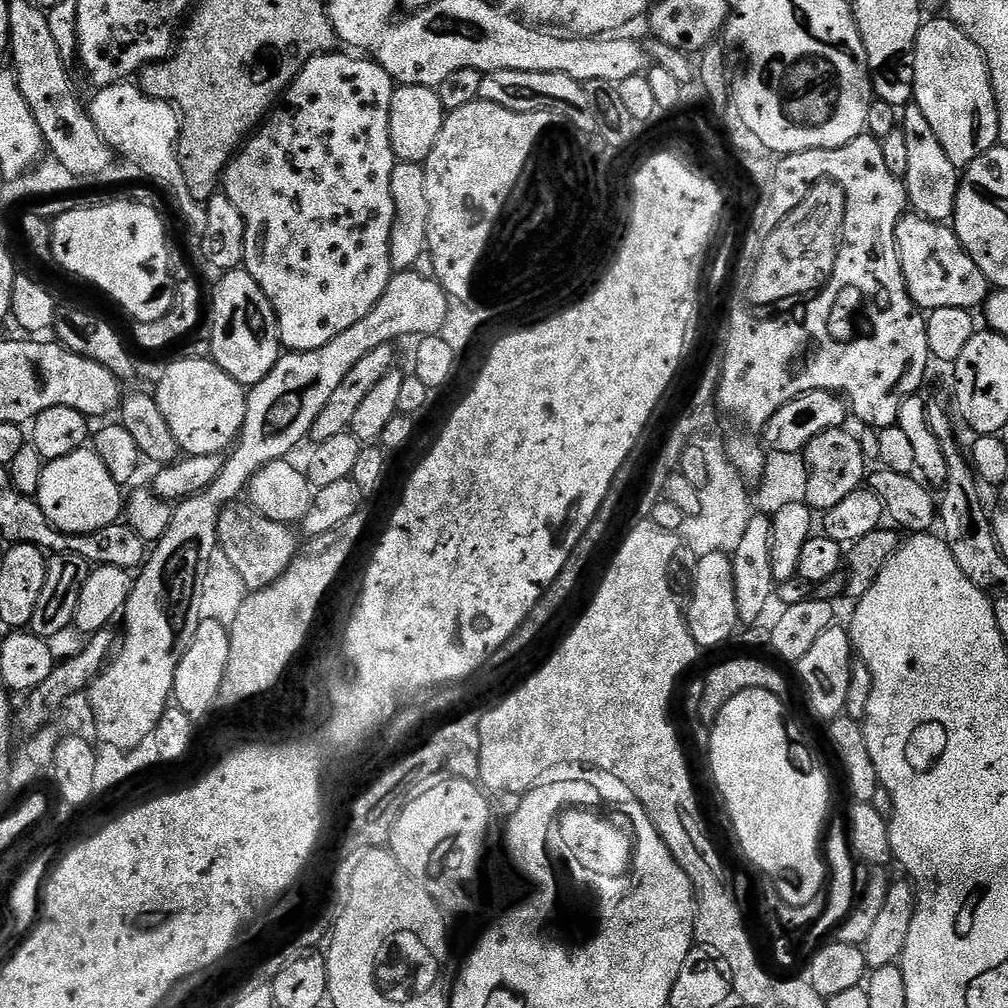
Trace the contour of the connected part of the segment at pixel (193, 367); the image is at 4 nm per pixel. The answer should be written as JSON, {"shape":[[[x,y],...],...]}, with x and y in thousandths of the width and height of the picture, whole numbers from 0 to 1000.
{"shape":[[[187,355],[190,357],[175,357],[159,373],[155,381],[153,392],[157,407],[165,414],[169,423],[169,431],[177,438],[180,449],[188,452],[207,452],[208,450],[219,450],[233,441],[242,416],[244,415],[244,392],[243,382],[236,380],[224,367],[215,363],[214,358],[209,355]]]}

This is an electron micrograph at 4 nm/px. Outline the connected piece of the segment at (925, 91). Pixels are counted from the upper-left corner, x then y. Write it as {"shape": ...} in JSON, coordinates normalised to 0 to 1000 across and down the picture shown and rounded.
{"shape":[[[936,19],[925,20],[922,24],[921,21],[914,23],[909,46],[903,53],[903,82],[907,102],[915,109],[915,113],[919,113],[927,133],[931,133],[931,141],[935,141],[935,149],[938,149],[938,157],[942,157],[948,167],[955,169],[974,153],[989,146],[992,137],[992,110],[974,50],[943,19]]]}

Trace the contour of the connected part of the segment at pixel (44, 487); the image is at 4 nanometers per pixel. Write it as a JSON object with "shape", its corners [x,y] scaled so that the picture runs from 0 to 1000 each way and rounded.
{"shape":[[[84,442],[73,446],[73,450],[65,450],[65,454],[45,459],[38,495],[40,505],[56,525],[80,532],[101,526],[120,515],[125,496],[122,491],[119,493],[119,488],[120,481],[109,474],[109,466],[105,466],[101,454],[97,454],[90,443]]]}

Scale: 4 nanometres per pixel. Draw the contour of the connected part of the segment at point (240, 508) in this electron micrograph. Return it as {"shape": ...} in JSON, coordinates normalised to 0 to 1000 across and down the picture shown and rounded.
{"shape":[[[245,498],[224,500],[216,514],[217,543],[232,558],[232,565],[240,569],[240,577],[247,585],[268,581],[290,561],[296,547],[290,527],[287,521],[264,514]]]}

